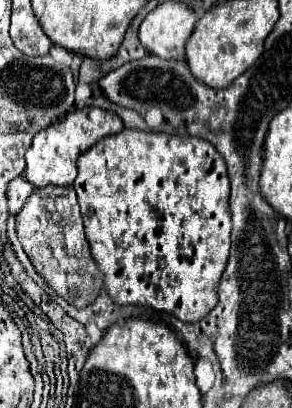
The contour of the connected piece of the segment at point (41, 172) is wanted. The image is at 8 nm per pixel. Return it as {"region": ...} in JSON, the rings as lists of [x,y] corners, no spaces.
{"region":[[[84,107],[78,111],[68,113],[58,123],[38,131],[32,139],[30,149],[26,151],[26,171],[24,177],[34,187],[46,187],[46,185],[62,185],[70,187],[76,179],[76,159],[88,151],[96,141],[102,137],[120,133],[124,129],[124,123],[118,115],[100,109],[100,107]]]}

